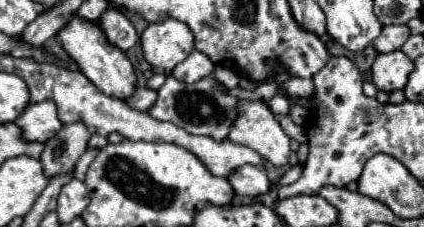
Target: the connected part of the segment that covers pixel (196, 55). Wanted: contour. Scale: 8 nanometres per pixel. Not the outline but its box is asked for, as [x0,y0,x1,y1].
[172,51,214,83]

